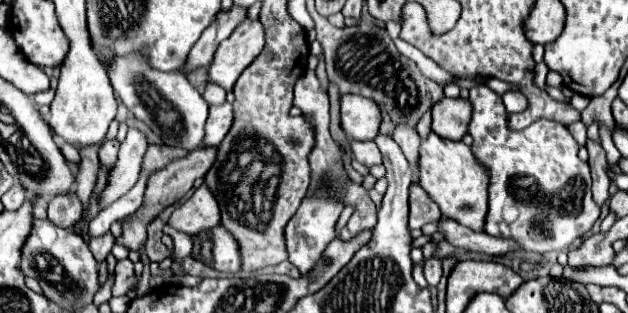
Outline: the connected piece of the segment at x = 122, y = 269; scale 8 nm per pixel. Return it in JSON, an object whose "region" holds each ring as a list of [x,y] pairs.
{"region":[[[128,258],[126,260],[120,260],[116,264],[116,282],[114,282],[112,294],[114,296],[124,296],[134,286],[136,286],[136,274],[134,274],[132,260],[128,260]]]}

